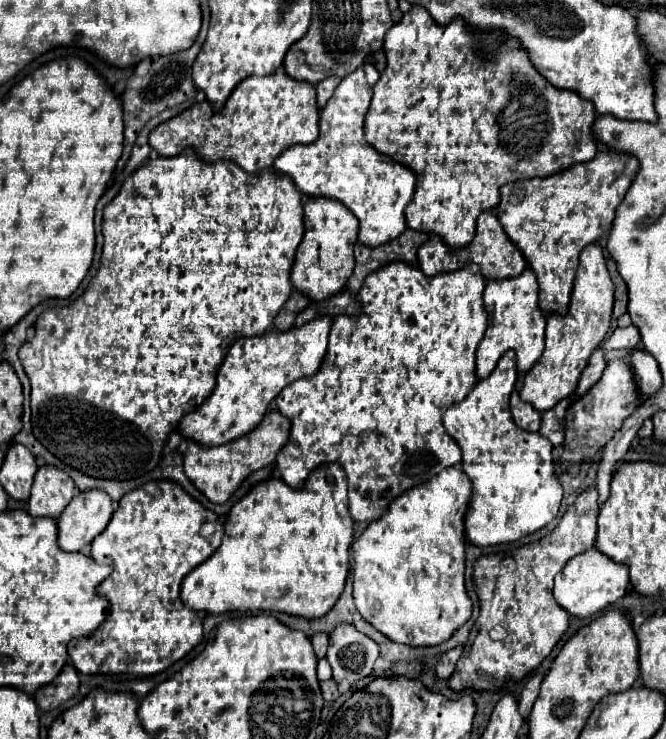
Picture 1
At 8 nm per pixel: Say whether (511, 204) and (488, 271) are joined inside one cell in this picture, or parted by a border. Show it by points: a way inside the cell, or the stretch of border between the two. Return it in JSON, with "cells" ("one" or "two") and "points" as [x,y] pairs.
{"cells":"two","points":[[494,211],[504,231],[506,231],[506,235],[508,235],[526,258],[527,266]]}

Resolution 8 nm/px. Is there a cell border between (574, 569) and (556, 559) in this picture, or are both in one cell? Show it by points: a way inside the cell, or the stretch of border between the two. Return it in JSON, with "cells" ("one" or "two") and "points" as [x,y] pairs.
{"cells":"two","points":[[572,617],[556,601],[553,594],[554,581],[556,575],[572,557],[594,546]]}

